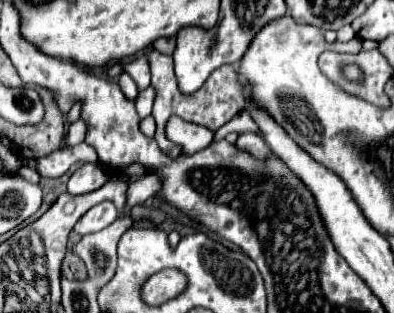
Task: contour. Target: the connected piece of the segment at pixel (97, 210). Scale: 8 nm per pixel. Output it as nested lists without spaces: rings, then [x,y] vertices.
[[[102,201],[98,205],[94,205],[84,217],[80,217],[80,221],[76,223],[74,231],[78,235],[88,235],[88,233],[96,233],[104,227],[108,227],[110,223],[114,223],[118,219],[118,209],[114,207],[112,201]]]

